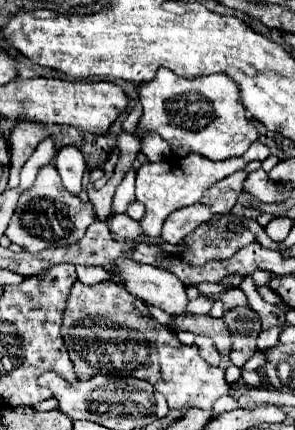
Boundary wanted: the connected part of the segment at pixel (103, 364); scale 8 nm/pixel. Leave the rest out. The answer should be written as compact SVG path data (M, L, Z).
M79 280L73 284L63 312L61 336L79 380L89 380L89 376L95 372L115 372L117 376L135 376L139 380L147 380L157 392L161 392L171 410L181 408L185 404L191 404L193 408L211 410L217 398L221 398L223 394L231 394L231 386L225 382L225 370L207 366L207 362L199 356L199 350L195 346L183 346L177 340L177 334L161 326L149 314L147 306L141 300L135 300L135 296L131 296L127 290L123 290L111 280L93 286L85 286Z

